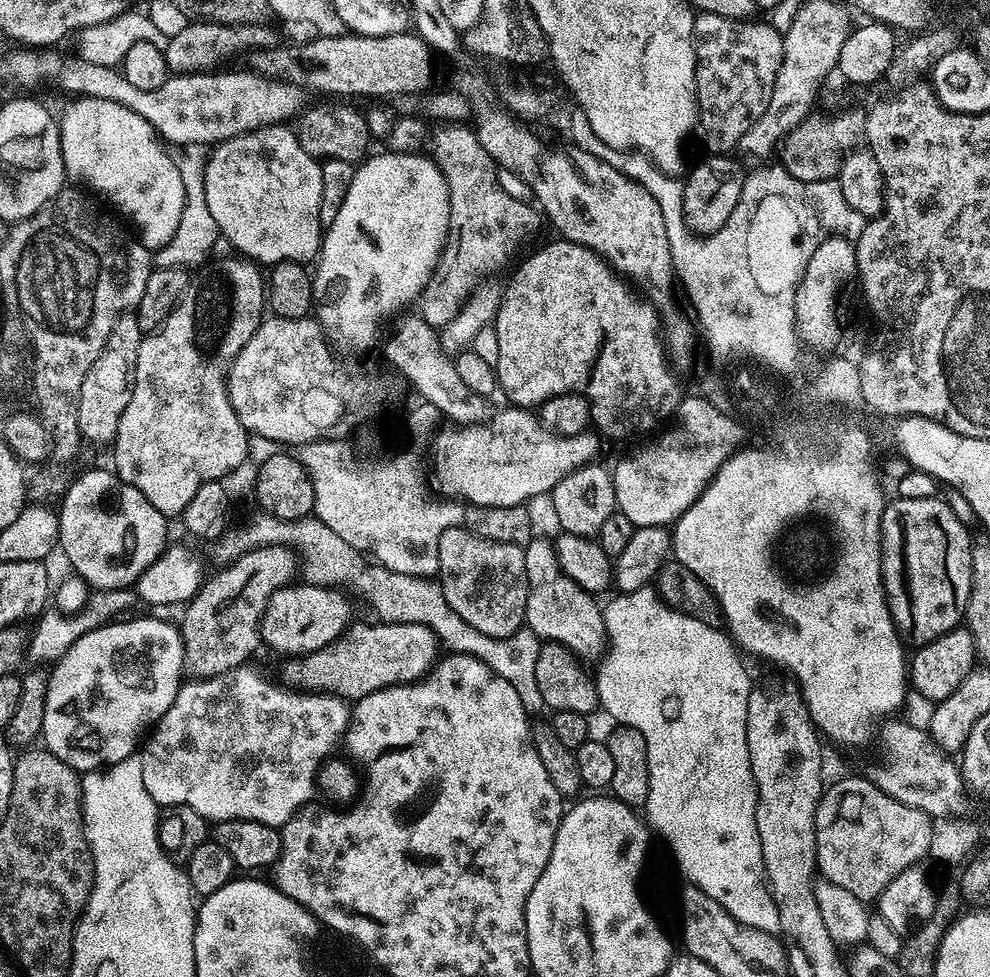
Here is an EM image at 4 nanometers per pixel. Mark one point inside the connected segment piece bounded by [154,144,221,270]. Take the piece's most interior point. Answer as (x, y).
(197, 233)

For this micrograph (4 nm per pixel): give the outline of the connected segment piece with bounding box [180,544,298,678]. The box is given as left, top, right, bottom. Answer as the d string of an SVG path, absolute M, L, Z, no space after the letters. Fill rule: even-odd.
M270 544L264 547L256 547L250 549L248 552L244 552L241 556L229 563L227 566L224 566L221 572L216 572L207 577L204 583L201 584L198 591L196 591L195 596L189 600L188 604L185 605L184 611L185 614L182 618L182 622L180 621L180 631L182 635L182 640L184 642L184 663L185 669L190 673L193 677L203 678L205 676L217 676L218 674L222 674L223 672L229 672L234 668L239 668L241 666L247 665L249 663L248 660L252 655L255 654L259 648L262 648L262 637L260 635L260 623L262 623L264 618L264 611L266 610L268 603L270 602L270 598L278 591L280 588L289 587L293 583L294 577L292 575L297 575L298 572L298 556L291 552L293 549L291 547L282 545L282 544Z

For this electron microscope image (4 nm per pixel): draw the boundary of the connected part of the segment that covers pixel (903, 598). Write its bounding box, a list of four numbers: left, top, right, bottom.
[880,496,974,645]

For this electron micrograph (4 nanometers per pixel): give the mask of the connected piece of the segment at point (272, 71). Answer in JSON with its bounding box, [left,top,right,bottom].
[246,31,433,98]

